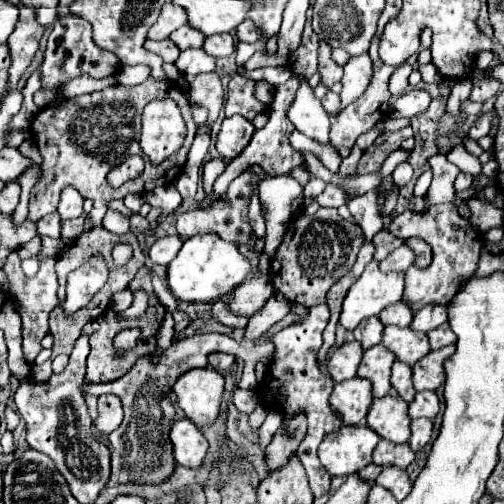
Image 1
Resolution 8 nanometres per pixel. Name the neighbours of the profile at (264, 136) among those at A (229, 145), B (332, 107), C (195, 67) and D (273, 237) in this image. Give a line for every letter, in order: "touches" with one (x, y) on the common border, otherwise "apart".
A: touches (244, 148)
B: apart
C: apart
D: touches (276, 175)

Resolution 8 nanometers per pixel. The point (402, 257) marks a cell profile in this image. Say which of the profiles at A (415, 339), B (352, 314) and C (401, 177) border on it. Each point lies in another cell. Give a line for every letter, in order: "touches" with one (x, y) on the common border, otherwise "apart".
A: apart
B: touches (388, 271)
C: apart

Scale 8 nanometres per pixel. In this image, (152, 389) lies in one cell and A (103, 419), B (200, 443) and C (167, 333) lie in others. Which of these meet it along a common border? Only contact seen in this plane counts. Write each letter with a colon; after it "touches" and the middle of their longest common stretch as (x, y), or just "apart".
A: touches (121, 415)
B: touches (171, 443)
C: touches (167, 347)

